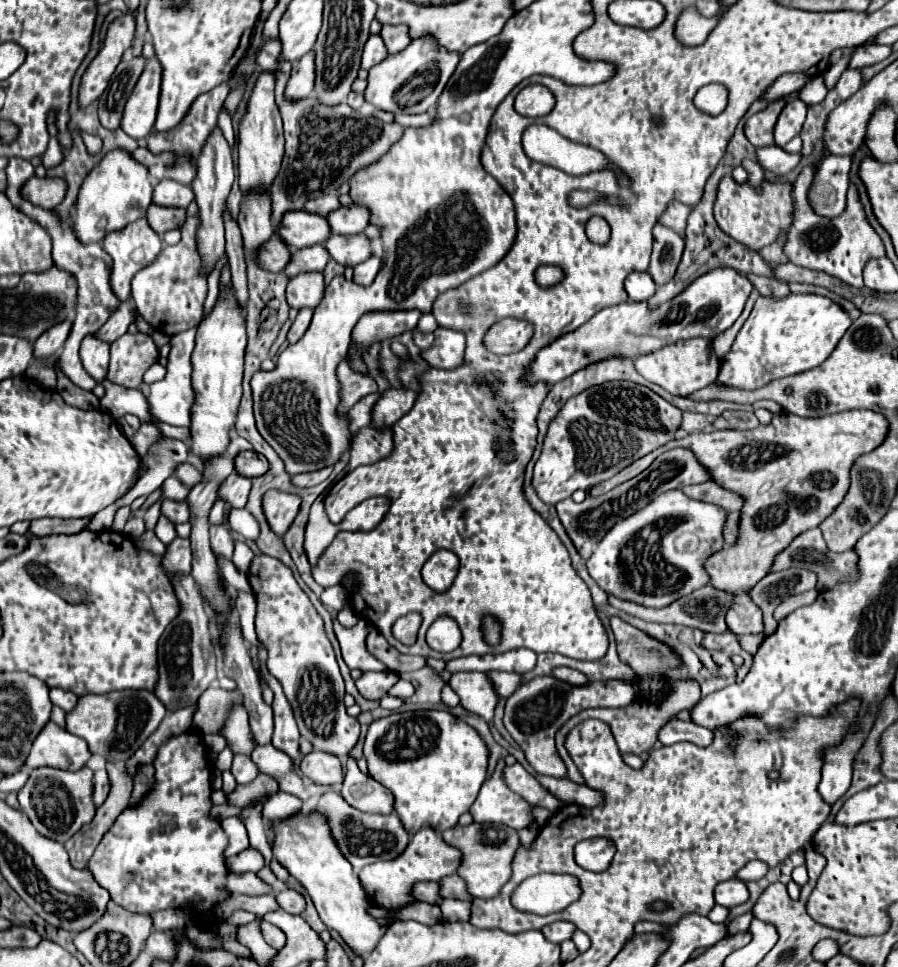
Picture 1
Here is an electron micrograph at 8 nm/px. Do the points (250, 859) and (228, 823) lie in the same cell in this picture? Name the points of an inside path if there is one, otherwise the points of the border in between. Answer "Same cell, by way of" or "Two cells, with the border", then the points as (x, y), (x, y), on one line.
Two cells, with the border (226, 858), (230, 858), (235, 854), (240, 854), (241, 852), (244, 852), (245, 850), (247, 850), (247, 848), (250, 847)

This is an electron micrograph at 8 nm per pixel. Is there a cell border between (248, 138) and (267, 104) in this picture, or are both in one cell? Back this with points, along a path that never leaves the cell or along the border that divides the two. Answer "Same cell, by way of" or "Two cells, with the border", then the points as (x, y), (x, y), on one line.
Same cell, by way of (258, 120)

